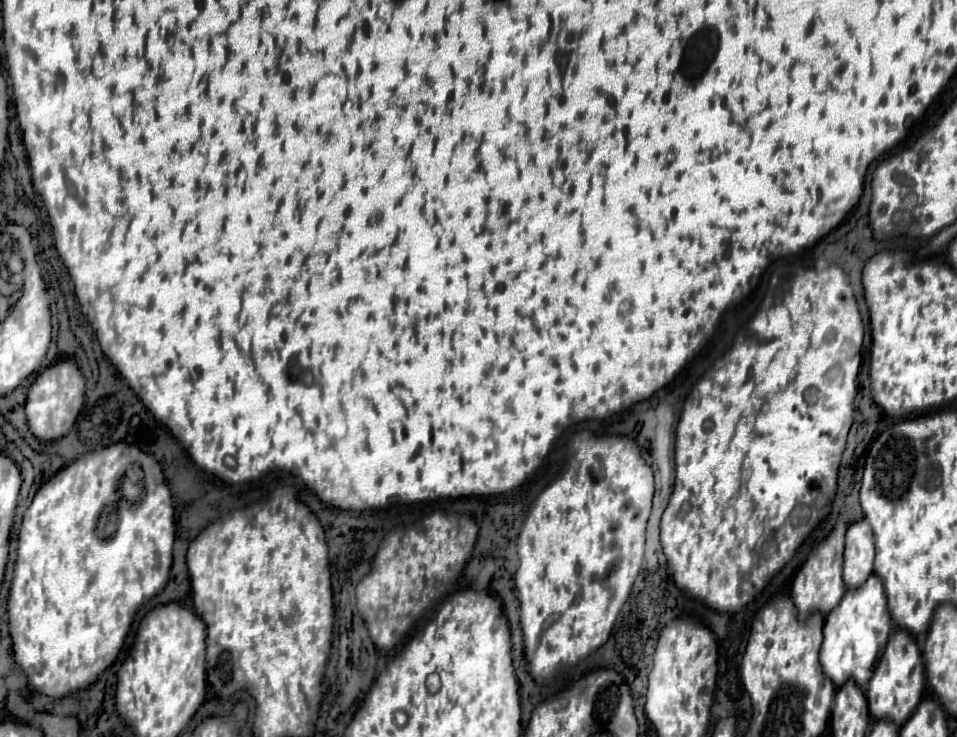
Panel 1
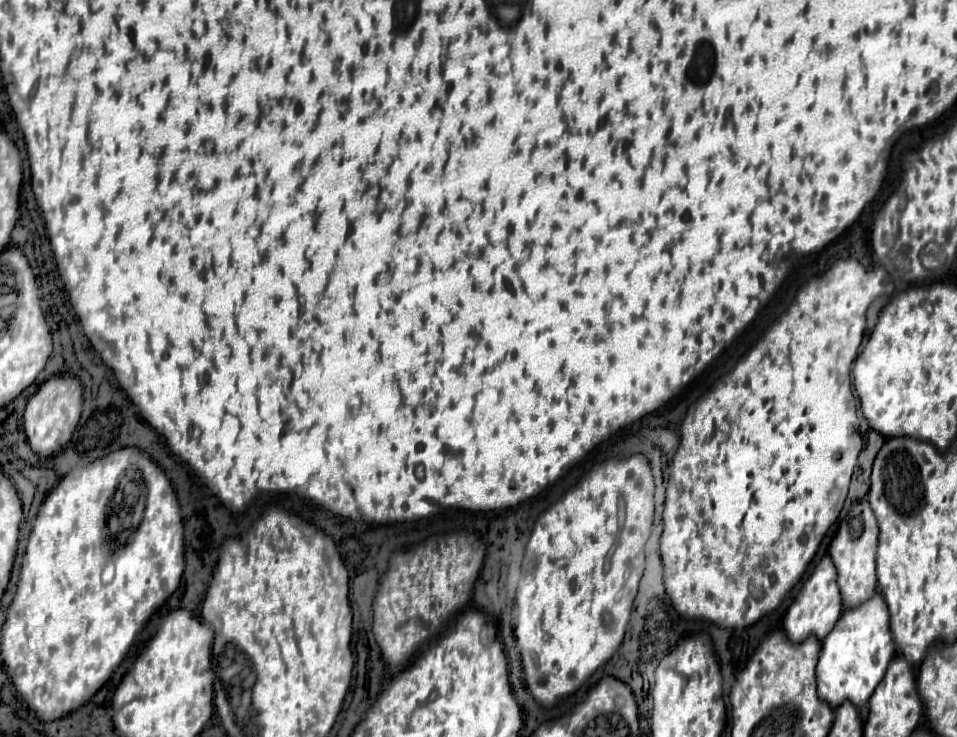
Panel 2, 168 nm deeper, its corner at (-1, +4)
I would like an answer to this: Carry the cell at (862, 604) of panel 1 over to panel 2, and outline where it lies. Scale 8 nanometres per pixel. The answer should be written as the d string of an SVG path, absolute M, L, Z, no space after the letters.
M874 594L870 602L842 612L840 620L822 642L820 660L816 666L818 698L832 708L838 708L844 702L852 702L854 706L868 704L892 658L894 642L890 638L890 624L886 622L886 602L882 602L880 594Z

